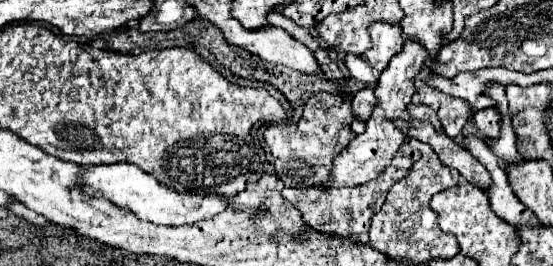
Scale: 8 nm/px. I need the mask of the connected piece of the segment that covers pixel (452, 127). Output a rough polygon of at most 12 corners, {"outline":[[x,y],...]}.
{"outline":[[426,84],[412,102],[426,104],[442,122],[444,134],[456,138],[470,116],[464,100],[450,98]]}

